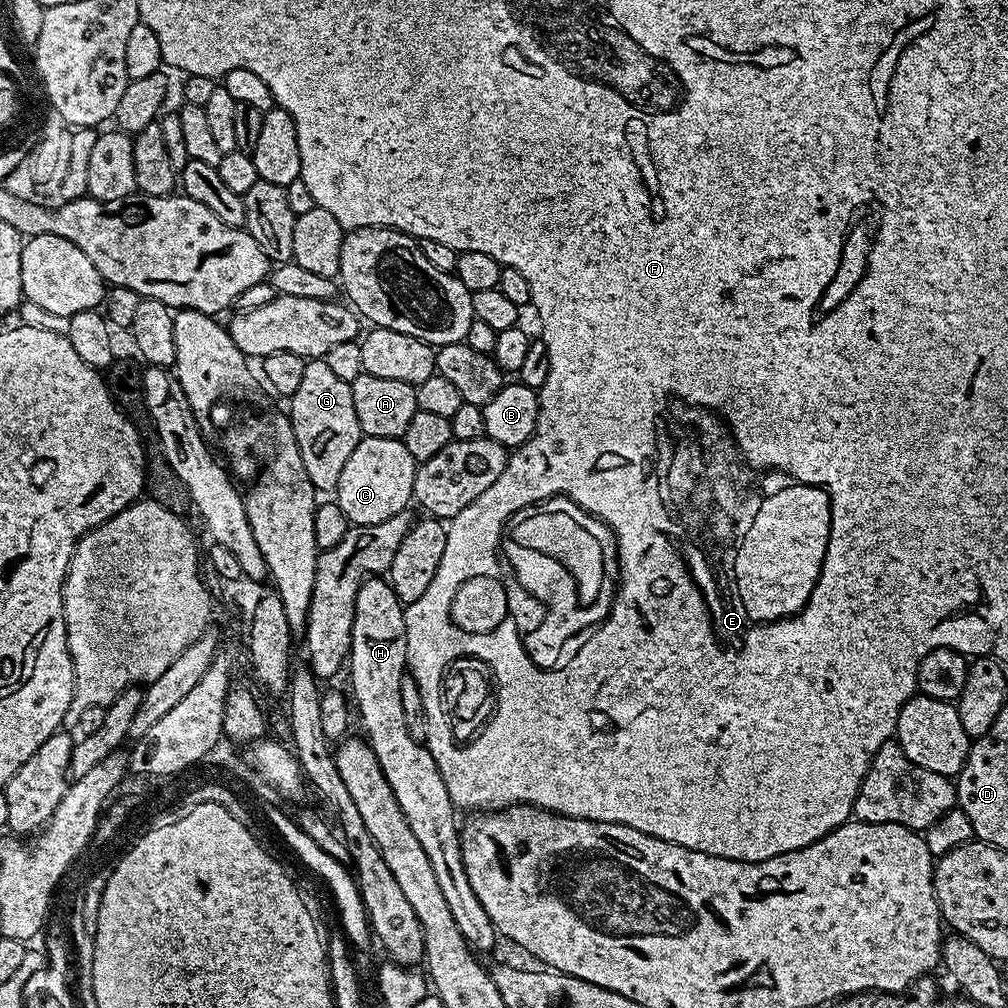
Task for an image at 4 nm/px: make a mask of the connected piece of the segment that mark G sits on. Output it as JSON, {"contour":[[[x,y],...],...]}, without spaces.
{"contour":[[[324,358],[309,359],[295,394],[288,400],[288,417],[307,477],[321,493],[335,491],[342,469],[363,437],[350,385],[333,373]]]}

